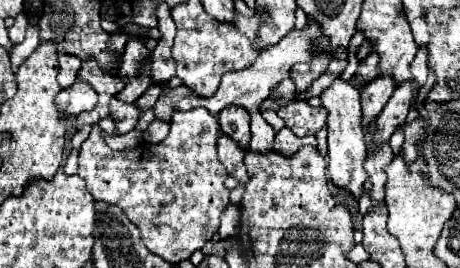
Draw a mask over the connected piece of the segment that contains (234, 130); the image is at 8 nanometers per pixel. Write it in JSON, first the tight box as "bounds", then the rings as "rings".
{"bounds":[218,106,250,152],"rings":[[[228,106],[218,114],[220,128],[228,134],[236,144],[242,144],[246,152],[250,150],[250,114],[244,108]]]}

